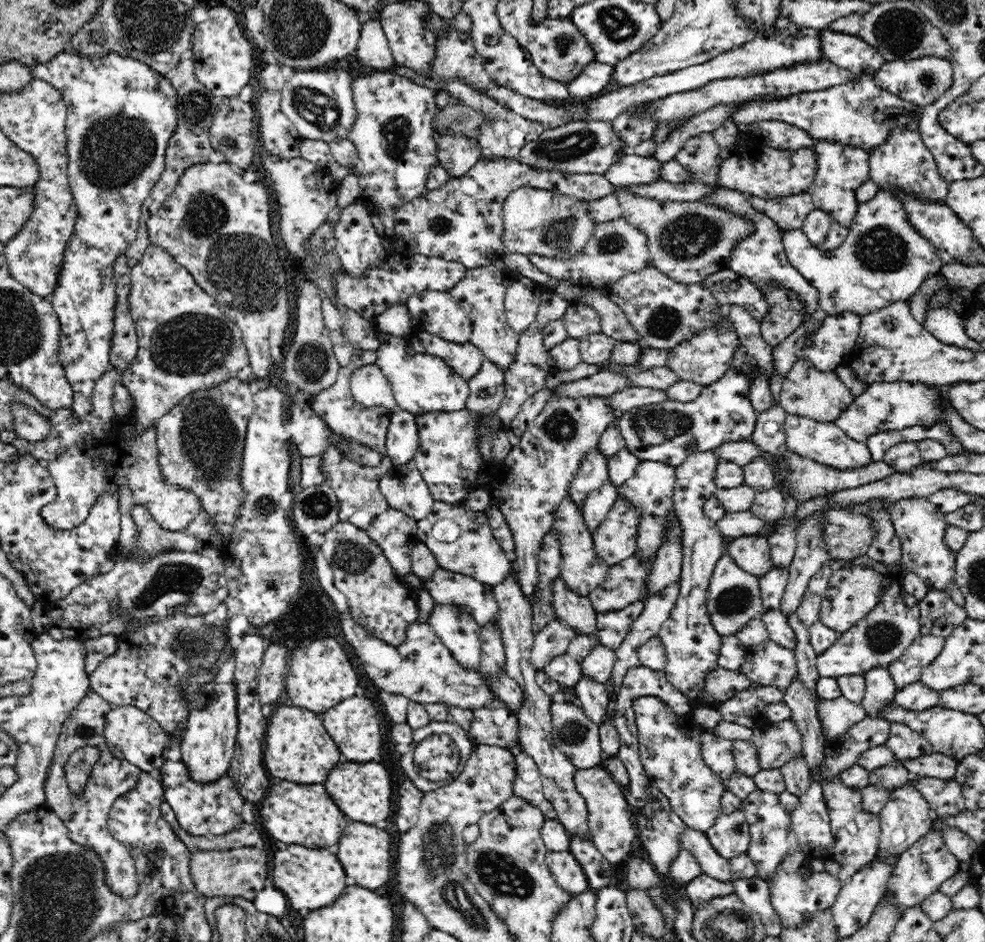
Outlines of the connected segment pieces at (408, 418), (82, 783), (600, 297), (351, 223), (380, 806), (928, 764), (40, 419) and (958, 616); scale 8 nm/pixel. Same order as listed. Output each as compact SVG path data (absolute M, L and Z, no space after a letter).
M397 409L389 416L389 425L386 435L386 454L391 458L394 465L403 465L416 456L419 448L419 428L415 423L416 415L406 410Z
M84 746L69 756L64 767L65 778L74 795L79 795L86 788L86 782L98 756L99 751L95 746Z
M588 287L586 292L580 292L582 299L580 302L587 306L592 306L601 317L601 333L613 338L618 343L620 342L637 342L639 340L638 333L631 326L630 321L627 320L626 314L619 308L609 294L602 294L598 287Z
M354 201L341 210L340 219L335 223L335 252L341 261L342 270L350 276L364 276L364 272L378 264L380 256L386 252L384 240L376 233L370 212L360 201Z
M340 760L329 772L327 780L323 784L332 801L352 821L362 821L364 824L373 825L380 820L390 819L392 786L390 786L390 776L382 763Z
M932 753L910 760L900 760L902 765L910 771L912 776L940 778L950 781L955 775L959 761L944 756L943 754Z
M12 404L12 415L14 415L15 431L19 434L19 438L28 442L46 440L46 436L48 436L51 429L50 421L47 419L48 414L46 414L46 418L44 418L39 412L36 412L33 408L28 408L25 404Z
M932 589L919 602L921 636L950 636L958 624L966 620L967 612L950 600L946 591Z

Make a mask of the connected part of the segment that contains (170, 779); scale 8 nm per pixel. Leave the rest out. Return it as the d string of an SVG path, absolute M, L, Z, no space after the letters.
M169 759L161 766L160 771L164 800L172 807L182 830L192 836L220 836L240 828L245 799L228 774L224 774L218 781L196 782L190 779L189 768L181 760L174 762Z

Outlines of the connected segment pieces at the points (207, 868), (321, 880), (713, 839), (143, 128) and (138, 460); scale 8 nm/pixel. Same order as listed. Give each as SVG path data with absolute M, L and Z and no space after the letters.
M248 846L232 850L194 852L189 862L189 871L196 888L205 897L240 896L246 900L254 900L268 878L268 854L263 848Z
M289 844L285 850L278 850L272 860L272 880L278 890L284 892L290 906L294 910L309 912L318 908L330 906L346 888L346 873L344 867L338 862L338 857L326 848L306 848L302 844Z
M743 808L720 814L705 833L718 854L728 860L746 853L751 839Z
M75 51L57 54L46 64L32 67L33 78L44 79L60 91L67 106L65 120L67 176L78 211L74 233L66 245L60 280L50 301L61 321L58 354L65 375L73 388L71 412L84 418L92 412L92 392L98 379L111 369L110 344L114 334L114 312L117 304L116 277L113 269L116 258L137 238L142 204L152 187L166 170L165 152L179 119L177 91L168 75L154 72L145 61L134 60L117 52L96 58L78 56Z
M132 412L126 416L116 415L102 438L80 441L45 464L57 488L55 500L41 508L41 517L46 524L56 529L72 530L85 522L93 504L104 492L108 491L117 498L124 486L130 489L134 504L146 507L152 518L166 530L184 530L196 518L201 511L197 493L164 482L158 464L156 427L147 425L142 432L137 432L134 424Z

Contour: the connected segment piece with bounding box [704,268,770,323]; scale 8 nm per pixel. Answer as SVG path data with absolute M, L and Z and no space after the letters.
M730 268L709 274L704 285L711 289L720 306L734 304L745 308L758 323L770 311L762 291L745 276L736 274Z

